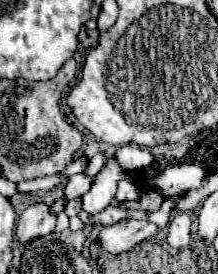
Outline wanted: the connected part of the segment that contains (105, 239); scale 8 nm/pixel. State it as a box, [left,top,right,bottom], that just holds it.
[100,219,160,253]

